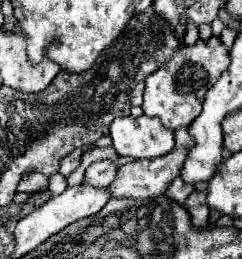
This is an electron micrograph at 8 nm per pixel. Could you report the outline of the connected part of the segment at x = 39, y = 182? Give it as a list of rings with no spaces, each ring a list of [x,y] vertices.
[[[33,172],[25,178],[21,178],[19,186],[17,186],[17,192],[25,192],[25,194],[33,194],[37,190],[45,190],[49,186],[49,178],[39,174],[39,172]]]

